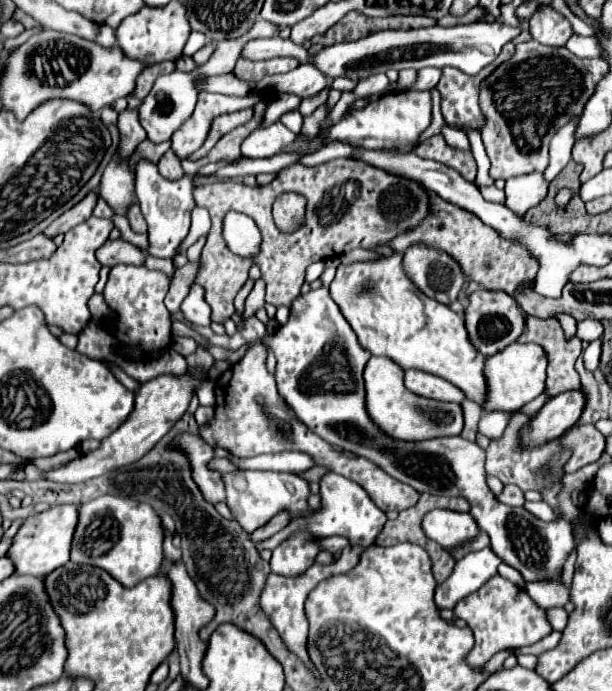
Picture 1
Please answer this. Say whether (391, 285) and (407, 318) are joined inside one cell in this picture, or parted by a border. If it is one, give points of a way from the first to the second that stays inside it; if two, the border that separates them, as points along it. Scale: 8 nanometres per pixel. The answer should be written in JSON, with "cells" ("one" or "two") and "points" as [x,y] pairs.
{"cells":"one","points":[[399,302]]}

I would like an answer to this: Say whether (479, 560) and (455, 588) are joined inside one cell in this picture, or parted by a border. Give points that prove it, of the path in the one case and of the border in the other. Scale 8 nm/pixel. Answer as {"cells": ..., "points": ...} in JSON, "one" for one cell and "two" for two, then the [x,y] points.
{"cells":"one","points":[[466,573]]}

